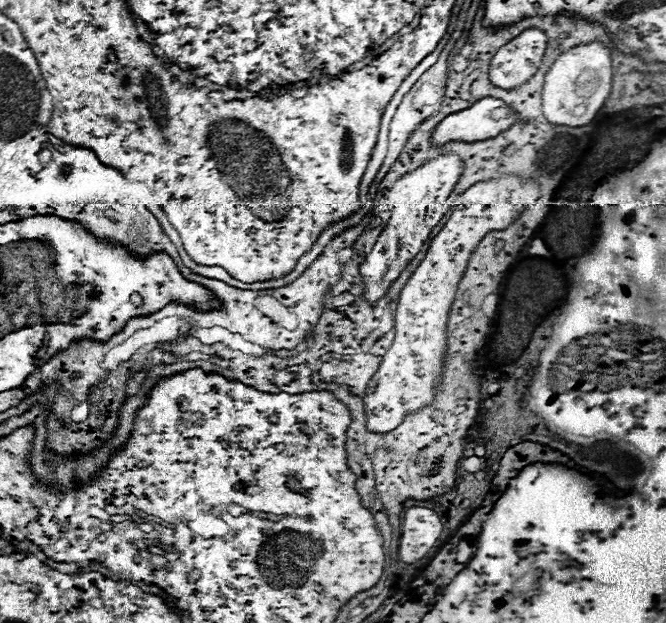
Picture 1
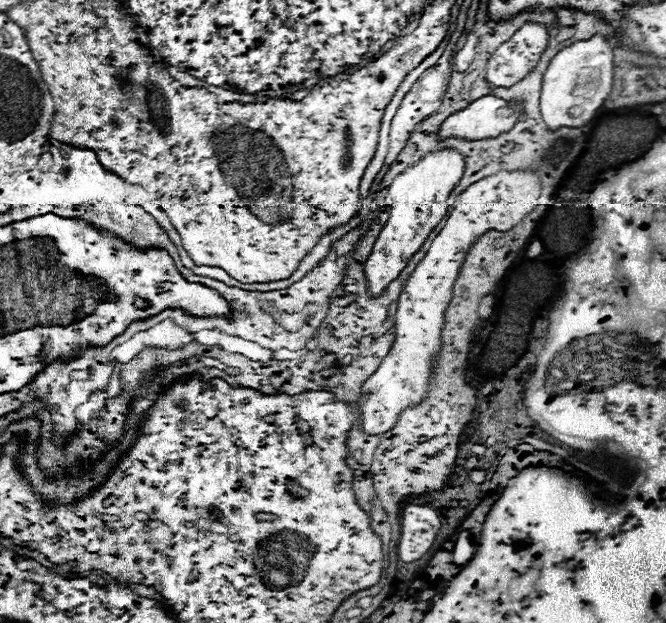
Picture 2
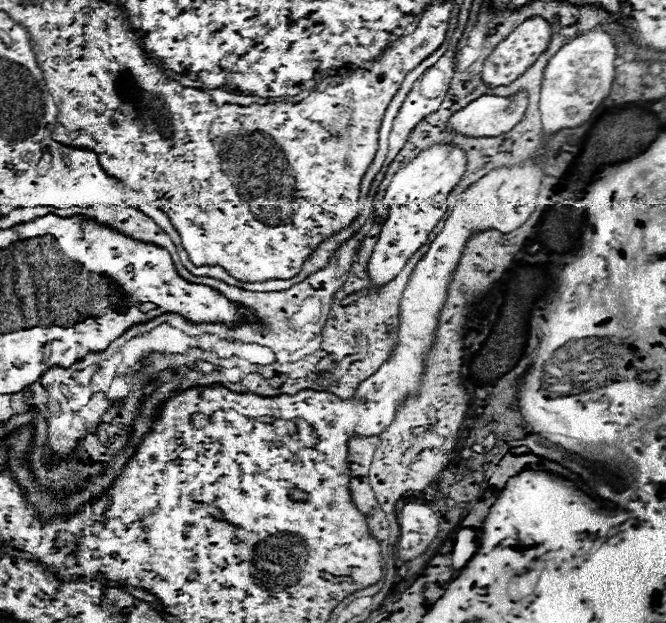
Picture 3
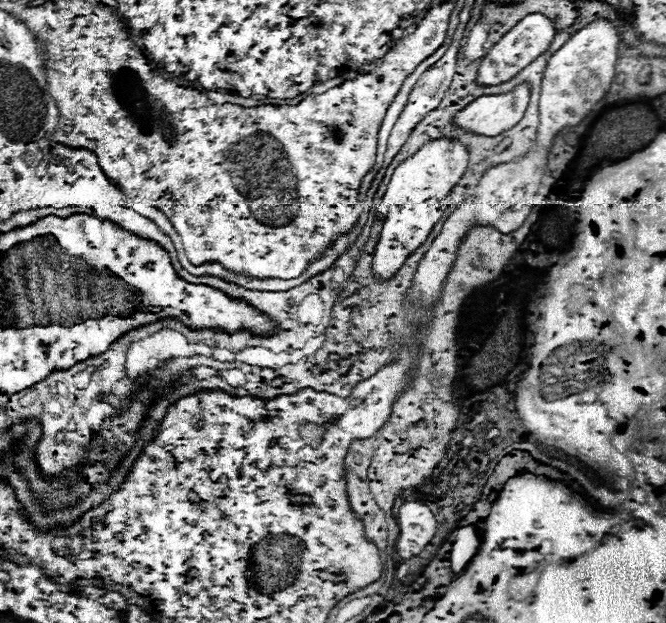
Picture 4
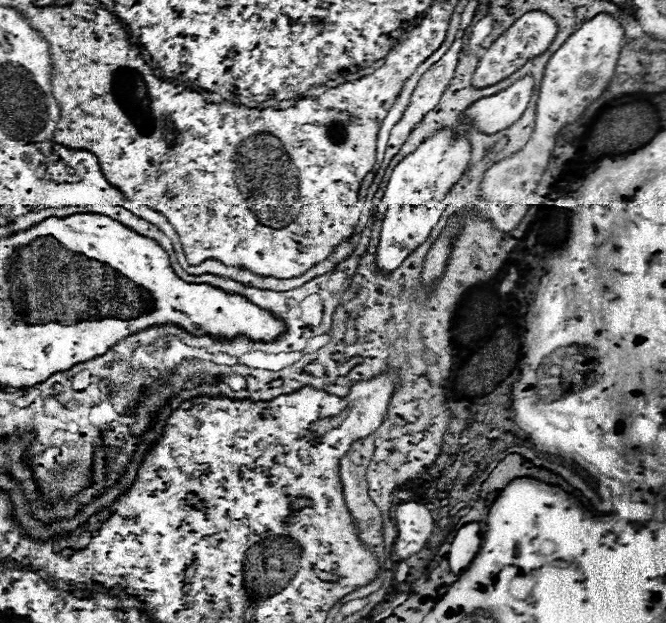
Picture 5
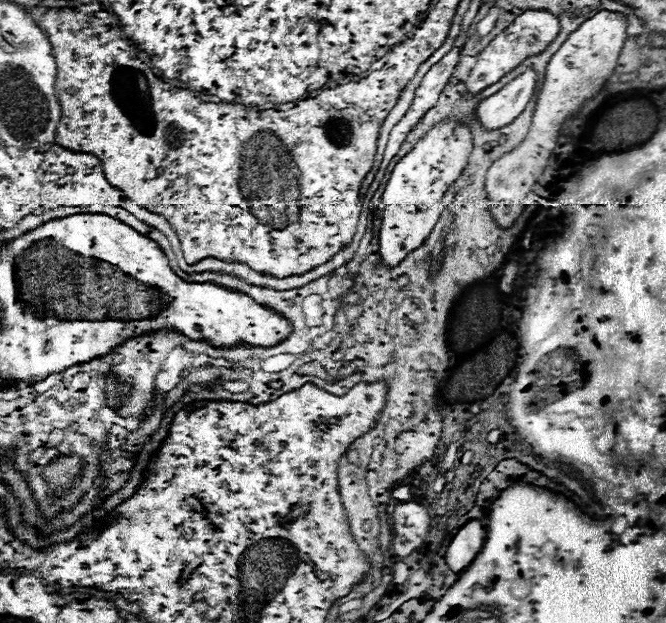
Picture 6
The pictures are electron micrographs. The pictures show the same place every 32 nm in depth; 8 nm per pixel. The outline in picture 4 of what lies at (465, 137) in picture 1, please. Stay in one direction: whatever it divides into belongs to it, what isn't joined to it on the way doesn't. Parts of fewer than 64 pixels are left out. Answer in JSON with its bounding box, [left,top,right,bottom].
[454,84,530,136]

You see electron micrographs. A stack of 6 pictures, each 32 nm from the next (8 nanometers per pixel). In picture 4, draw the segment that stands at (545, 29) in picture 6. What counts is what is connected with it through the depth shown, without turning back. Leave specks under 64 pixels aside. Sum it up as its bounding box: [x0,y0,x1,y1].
[478,14,554,86]

